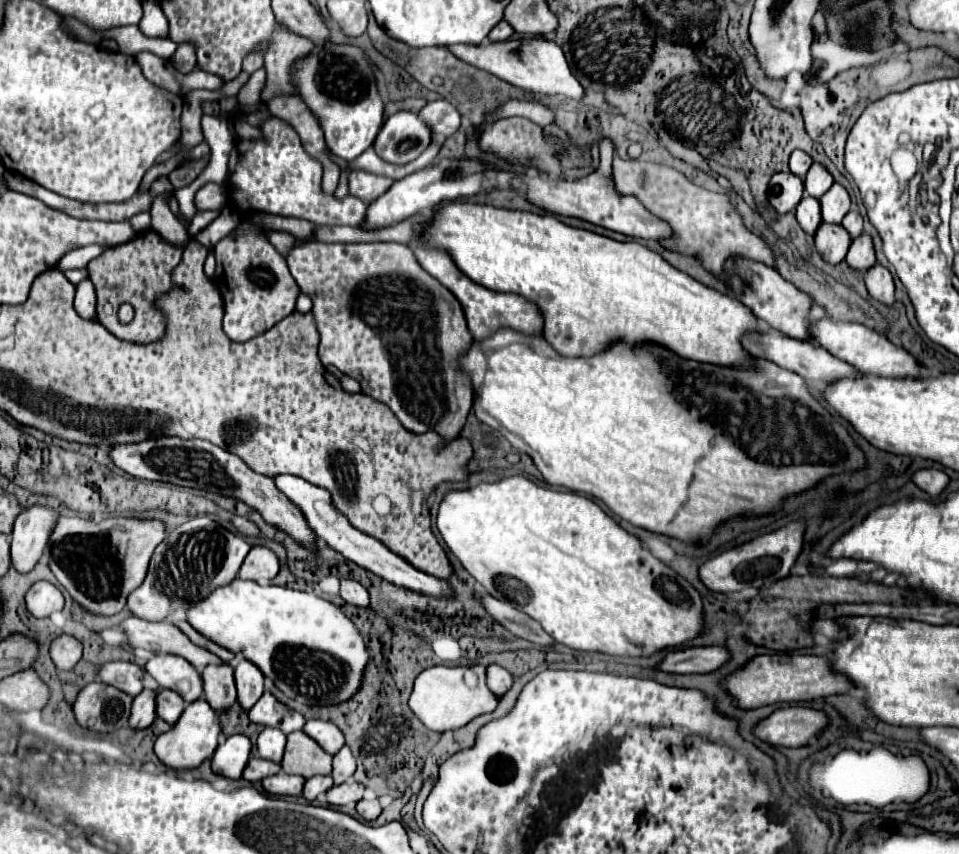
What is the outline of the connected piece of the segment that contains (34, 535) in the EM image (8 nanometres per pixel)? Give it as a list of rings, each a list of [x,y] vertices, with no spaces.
[[[31,506],[15,520],[11,534],[11,564],[19,574],[27,574],[35,568],[55,520],[57,514],[43,506]]]

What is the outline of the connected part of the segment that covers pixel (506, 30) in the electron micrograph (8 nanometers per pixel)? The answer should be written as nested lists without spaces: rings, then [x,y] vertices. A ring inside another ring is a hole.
[[[501,20],[493,30],[491,30],[491,34],[489,34],[489,40],[493,42],[493,40],[507,40],[507,38],[511,38],[513,36],[513,28],[505,22],[505,20]]]

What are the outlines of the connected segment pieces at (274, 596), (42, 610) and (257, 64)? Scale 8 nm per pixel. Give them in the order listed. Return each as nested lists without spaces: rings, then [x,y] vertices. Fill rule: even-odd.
[[[235,578],[229,586],[215,590],[207,600],[191,606],[187,610],[187,622],[215,644],[249,658],[249,662],[253,662],[265,678],[271,678],[287,698],[305,706],[335,706],[351,700],[361,688],[363,672],[369,662],[369,648],[359,628],[341,612],[340,607],[315,594],[291,588],[259,586],[257,582]]]
[[[45,580],[35,582],[35,584],[29,588],[29,592],[27,592],[27,610],[29,610],[33,616],[37,616],[37,618],[49,618],[53,612],[63,610],[63,594],[61,594],[51,582],[45,582]]]
[[[261,50],[249,52],[247,58],[243,60],[243,70],[245,70],[247,74],[253,74],[253,72],[259,70],[261,66],[263,66],[263,54],[261,54]]]

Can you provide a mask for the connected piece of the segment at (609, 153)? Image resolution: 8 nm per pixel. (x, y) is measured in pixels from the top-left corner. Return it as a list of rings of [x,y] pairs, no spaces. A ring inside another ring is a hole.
[[[601,138],[601,166],[597,172],[575,180],[575,182],[567,182],[567,180],[541,180],[539,176],[527,176],[527,174],[519,174],[519,178],[523,180],[523,184],[527,186],[525,190],[525,198],[547,210],[553,214],[561,214],[561,216],[575,216],[581,220],[587,220],[591,224],[603,226],[607,230],[613,232],[621,232],[625,236],[633,236],[633,238],[653,238],[653,240],[661,240],[667,238],[667,234],[671,234],[667,222],[657,220],[653,214],[645,212],[645,208],[637,202],[637,198],[633,196],[617,196],[613,190],[613,182],[611,182],[611,160],[613,160],[613,142],[609,138]]]

